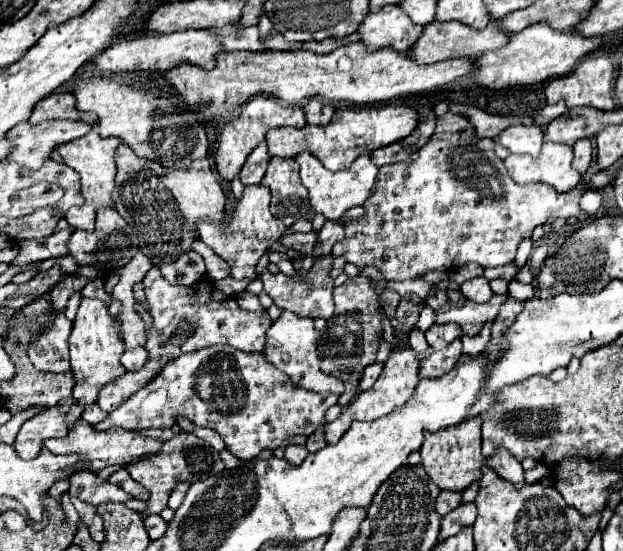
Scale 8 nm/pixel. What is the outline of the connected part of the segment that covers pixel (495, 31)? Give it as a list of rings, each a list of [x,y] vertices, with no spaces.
[[[432,21],[424,27],[422,37],[408,51],[408,55],[420,63],[436,63],[436,61],[444,61],[450,57],[480,57],[482,53],[486,53],[490,49],[500,49],[502,45],[506,45],[510,35],[512,33],[498,29],[496,21],[490,21],[486,29],[468,29],[468,25],[462,25],[460,21],[448,21],[448,23]]]

